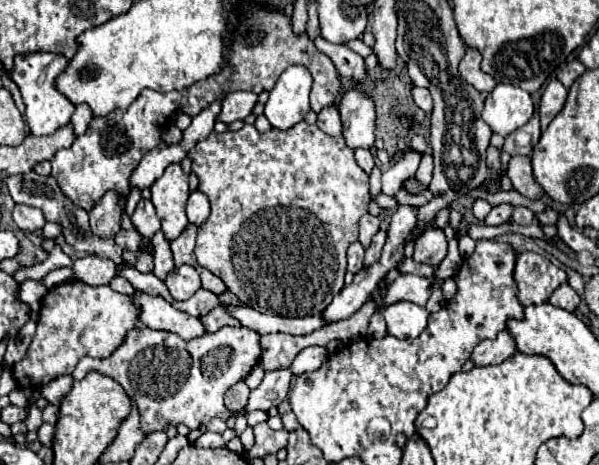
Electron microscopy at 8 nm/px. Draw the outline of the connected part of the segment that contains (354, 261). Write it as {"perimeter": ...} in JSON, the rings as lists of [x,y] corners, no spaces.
{"perimeter":[[[360,242],[350,244],[350,248],[348,248],[348,270],[352,274],[356,274],[356,272],[362,270],[362,260],[364,260],[364,248],[362,248],[362,244]]]}

